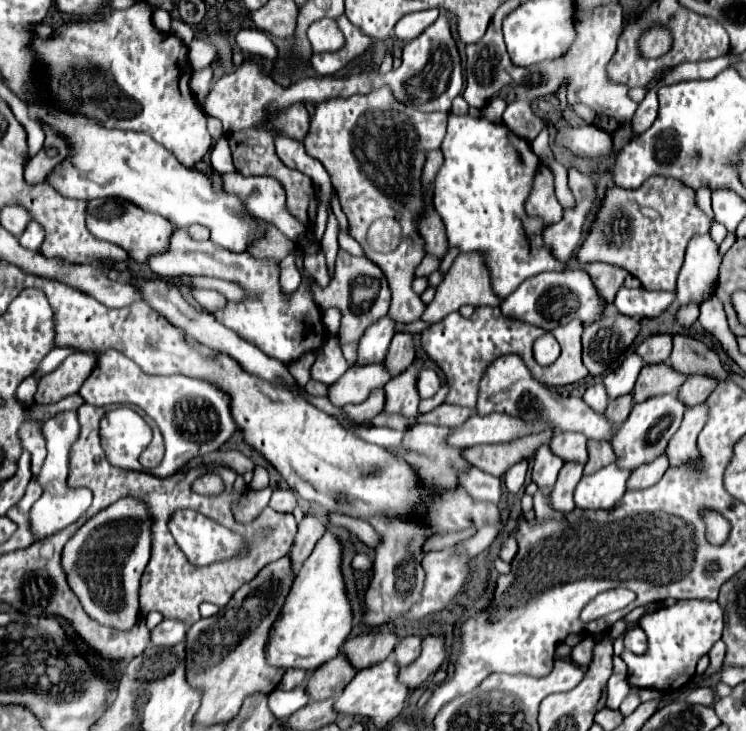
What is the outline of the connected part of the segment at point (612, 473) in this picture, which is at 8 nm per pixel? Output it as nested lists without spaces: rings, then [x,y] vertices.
[[[613,464],[603,470],[583,476],[575,488],[575,506],[583,510],[609,510],[625,494],[629,470],[619,470]]]

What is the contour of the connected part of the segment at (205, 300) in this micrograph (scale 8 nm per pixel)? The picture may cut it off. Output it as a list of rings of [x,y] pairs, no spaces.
[[[193,290],[193,296],[209,312],[215,312],[215,310],[227,306],[227,298],[217,290]]]

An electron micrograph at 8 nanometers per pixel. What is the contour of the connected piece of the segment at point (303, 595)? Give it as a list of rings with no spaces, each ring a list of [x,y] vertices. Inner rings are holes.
[[[327,532],[315,546],[313,554],[295,574],[291,590],[281,608],[279,620],[273,624],[267,644],[267,664],[275,668],[317,670],[327,660],[341,652],[341,644],[351,632],[351,606],[345,596],[345,582],[341,574],[341,544]]]

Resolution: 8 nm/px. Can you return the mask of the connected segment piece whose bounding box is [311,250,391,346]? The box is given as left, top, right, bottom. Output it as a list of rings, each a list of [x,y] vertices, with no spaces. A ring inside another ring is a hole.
[[[339,250],[337,254],[337,268],[335,268],[335,278],[330,280],[327,288],[321,288],[311,282],[311,294],[313,300],[317,302],[319,308],[339,308],[341,310],[341,324],[339,324],[339,346],[357,342],[365,328],[375,324],[379,318],[383,318],[389,310],[389,302],[391,302],[391,292],[387,286],[387,280],[383,276],[383,272],[379,270],[379,266],[375,266],[375,262],[371,262],[369,258],[355,258],[345,250]]]

